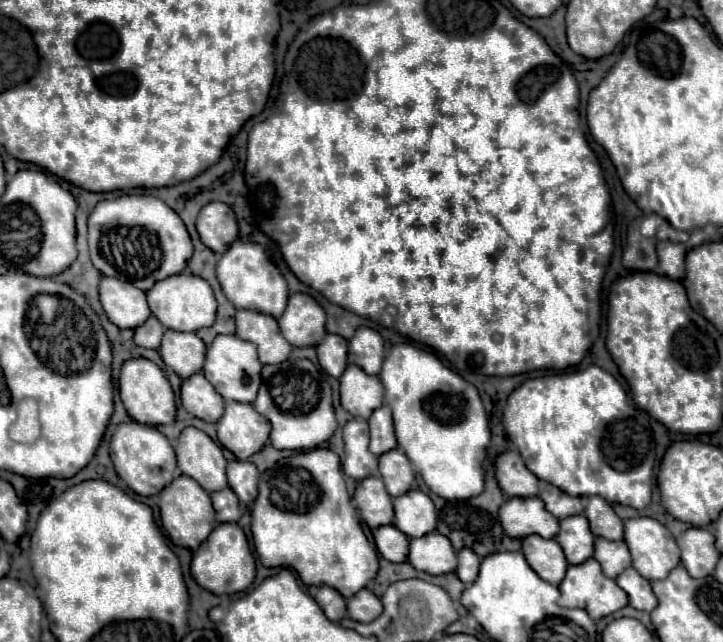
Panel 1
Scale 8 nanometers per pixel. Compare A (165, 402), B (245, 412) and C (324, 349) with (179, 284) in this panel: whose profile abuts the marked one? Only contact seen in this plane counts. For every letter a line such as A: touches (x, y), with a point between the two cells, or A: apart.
A: apart
B: apart
C: apart

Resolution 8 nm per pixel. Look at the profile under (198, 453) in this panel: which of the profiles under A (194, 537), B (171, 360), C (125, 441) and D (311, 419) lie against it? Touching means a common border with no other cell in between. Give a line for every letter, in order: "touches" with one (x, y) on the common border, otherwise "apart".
A: touches (195, 481)
B: apart
C: touches (176, 457)
D: apart

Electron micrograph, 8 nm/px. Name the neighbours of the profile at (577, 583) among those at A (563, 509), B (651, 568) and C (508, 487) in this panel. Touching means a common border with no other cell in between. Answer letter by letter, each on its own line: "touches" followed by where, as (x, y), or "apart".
A: apart
B: apart
C: apart

